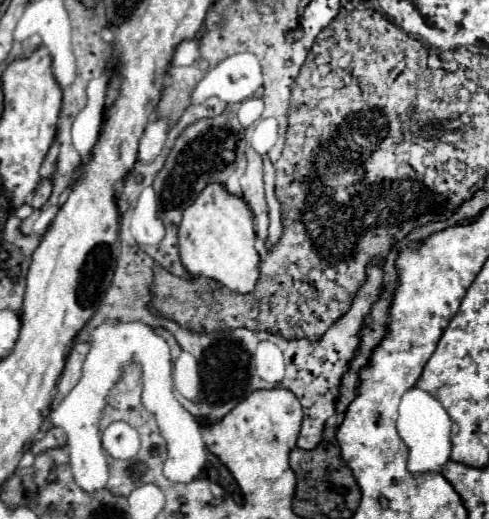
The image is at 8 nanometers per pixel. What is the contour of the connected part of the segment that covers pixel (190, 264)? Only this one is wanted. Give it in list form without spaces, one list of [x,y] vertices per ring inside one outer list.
[[[207,185],[203,189],[203,195],[199,195],[199,199],[191,207],[187,207],[187,211],[183,211],[183,221],[179,225],[179,257],[191,277],[213,279],[233,293],[251,293],[259,279],[261,259],[255,249],[255,229],[249,205],[243,199],[229,195],[223,185]]]

